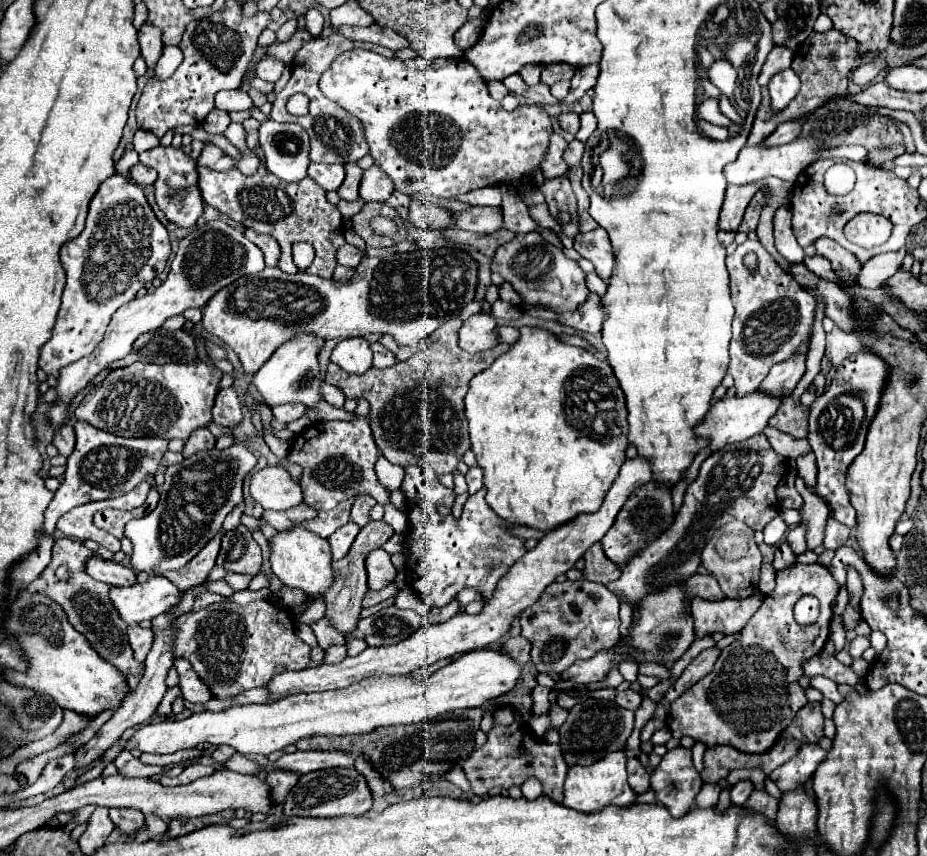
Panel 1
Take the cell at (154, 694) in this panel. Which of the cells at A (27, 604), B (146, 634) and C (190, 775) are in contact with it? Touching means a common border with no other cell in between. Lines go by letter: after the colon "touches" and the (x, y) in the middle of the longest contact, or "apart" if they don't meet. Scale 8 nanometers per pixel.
A: touches (122, 701)
B: touches (151, 646)
C: apart

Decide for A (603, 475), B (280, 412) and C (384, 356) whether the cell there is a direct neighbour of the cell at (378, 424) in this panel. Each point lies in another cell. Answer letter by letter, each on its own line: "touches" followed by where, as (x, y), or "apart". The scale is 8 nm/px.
A: touches (466, 393)
B: apart
C: touches (384, 367)

